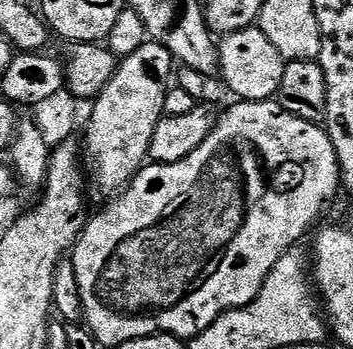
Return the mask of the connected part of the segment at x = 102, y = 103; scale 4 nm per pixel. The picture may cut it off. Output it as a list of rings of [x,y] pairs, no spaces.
[[[161,43],[135,49],[133,55],[120,62],[116,74],[92,104],[87,115],[89,132],[83,138],[83,147],[88,158],[89,155],[93,158],[97,187],[108,197],[124,191],[137,172],[146,166],[155,125],[159,125],[165,115],[165,98],[171,90],[169,78],[173,67],[173,53]]]

